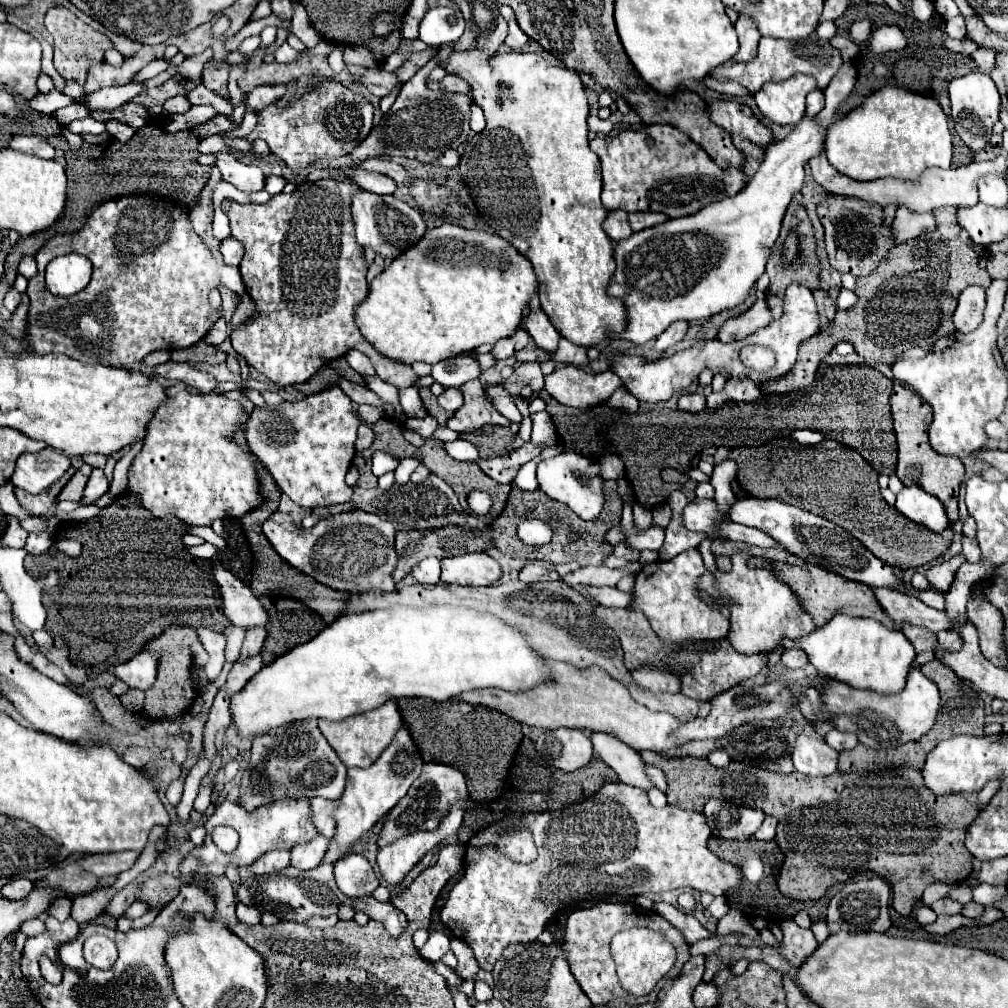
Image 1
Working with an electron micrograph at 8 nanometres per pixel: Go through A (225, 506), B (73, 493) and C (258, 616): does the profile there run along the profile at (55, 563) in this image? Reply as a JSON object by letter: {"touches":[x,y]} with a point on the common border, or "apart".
{"A":{"touches":[152,513]},"B":"apart","C":{"touches":[219,593]}}

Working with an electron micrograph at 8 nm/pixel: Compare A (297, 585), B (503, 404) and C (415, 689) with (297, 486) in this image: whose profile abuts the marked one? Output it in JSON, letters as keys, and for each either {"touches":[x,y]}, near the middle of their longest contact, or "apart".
{"A":{"touches":[272,478]},"B":"apart","C":"apart"}

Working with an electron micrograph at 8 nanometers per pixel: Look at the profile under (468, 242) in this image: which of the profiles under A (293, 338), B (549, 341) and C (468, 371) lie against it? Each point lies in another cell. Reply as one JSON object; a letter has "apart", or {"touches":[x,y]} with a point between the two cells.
{"A":{"touches":[366,339]},"B":{"touches":[523,313]},"C":{"touches":[452,356]}}

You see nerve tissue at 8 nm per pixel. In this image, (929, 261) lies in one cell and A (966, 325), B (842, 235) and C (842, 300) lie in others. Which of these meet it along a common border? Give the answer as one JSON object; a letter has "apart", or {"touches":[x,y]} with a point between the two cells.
{"A":{"touches":[957,302]},"B":{"touches":[877,265]},"C":{"touches":[854,302]}}

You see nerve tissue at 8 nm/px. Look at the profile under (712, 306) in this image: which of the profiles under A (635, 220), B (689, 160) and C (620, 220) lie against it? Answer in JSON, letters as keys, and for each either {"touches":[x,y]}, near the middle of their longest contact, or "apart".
{"A":{"touches":[650,227]},"B":{"touches":[709,203]},"C":{"touches":[624,238]}}

